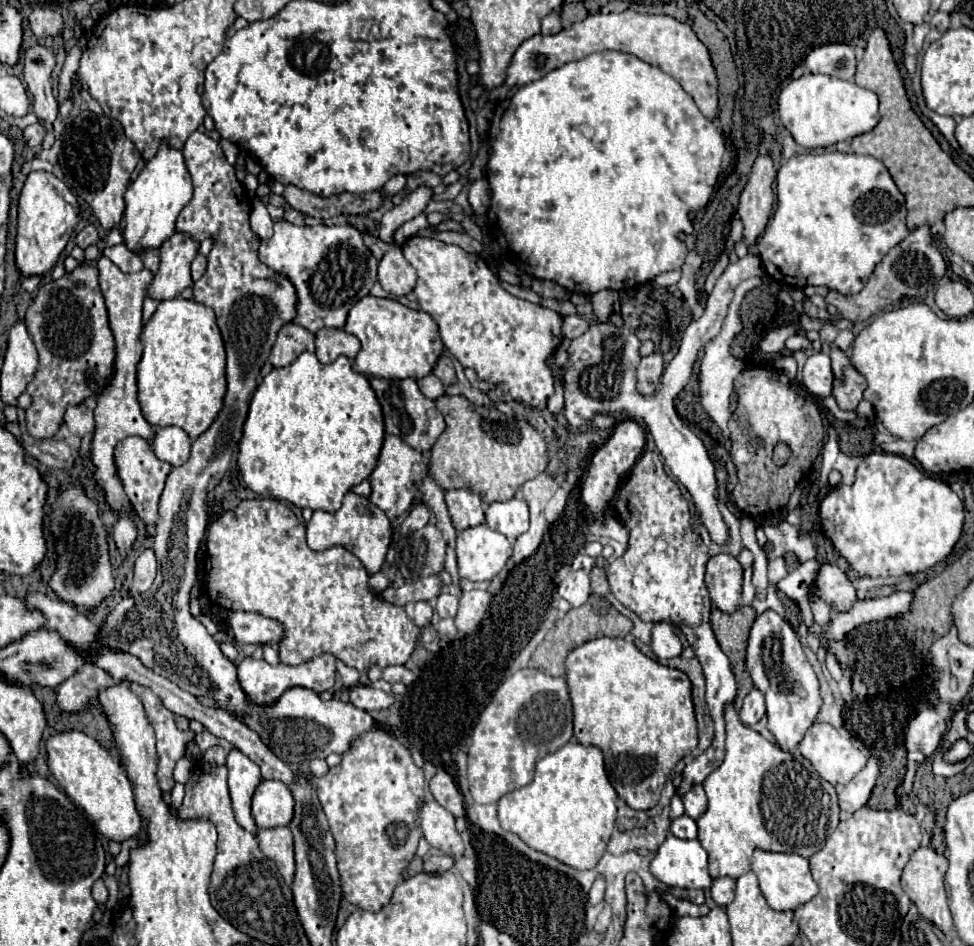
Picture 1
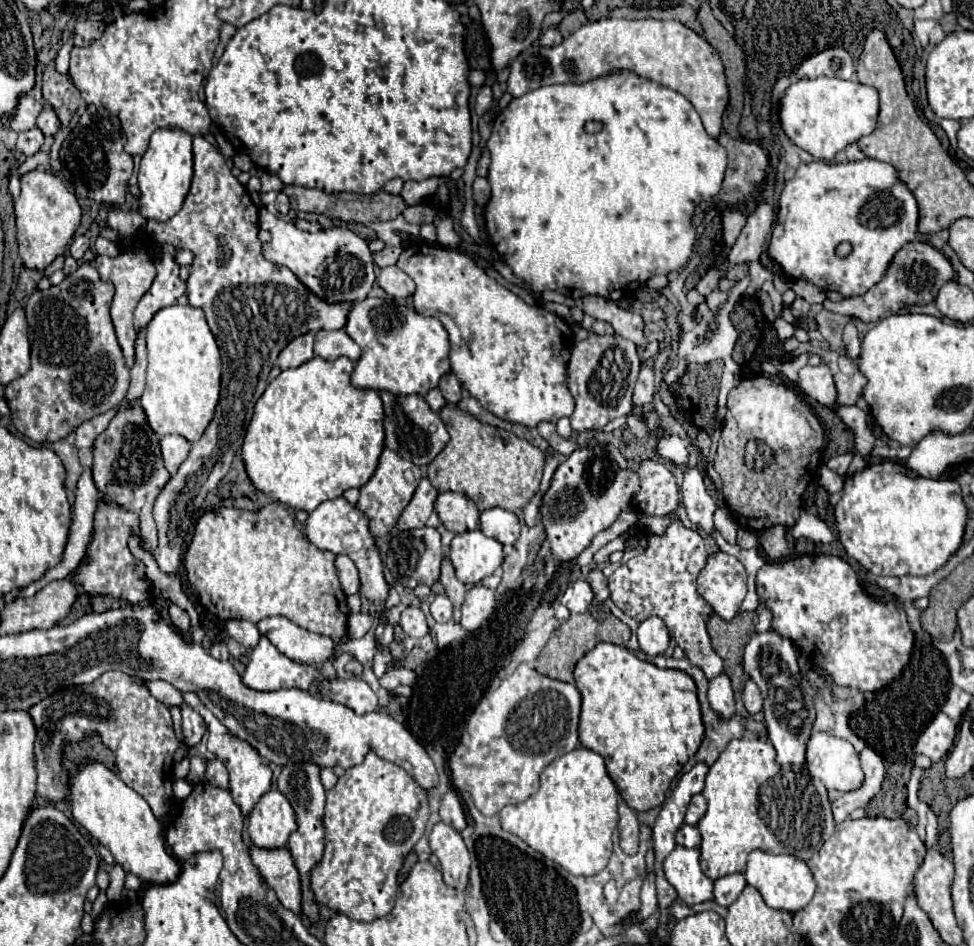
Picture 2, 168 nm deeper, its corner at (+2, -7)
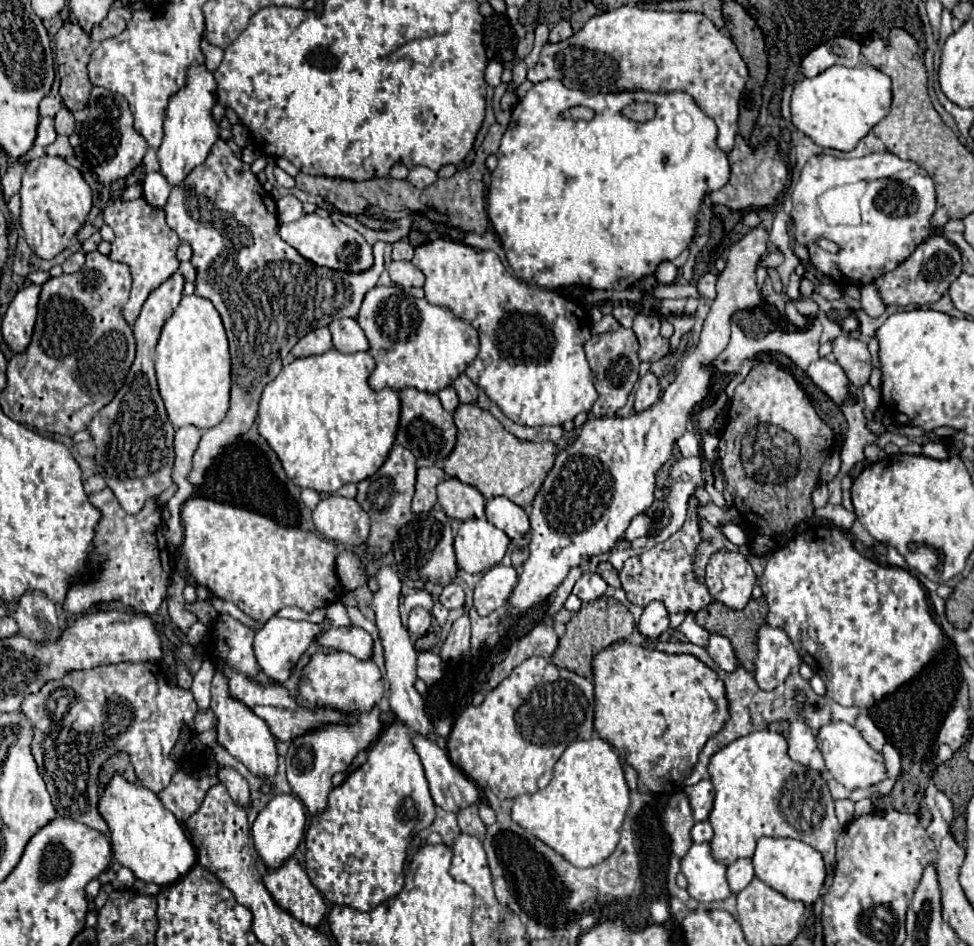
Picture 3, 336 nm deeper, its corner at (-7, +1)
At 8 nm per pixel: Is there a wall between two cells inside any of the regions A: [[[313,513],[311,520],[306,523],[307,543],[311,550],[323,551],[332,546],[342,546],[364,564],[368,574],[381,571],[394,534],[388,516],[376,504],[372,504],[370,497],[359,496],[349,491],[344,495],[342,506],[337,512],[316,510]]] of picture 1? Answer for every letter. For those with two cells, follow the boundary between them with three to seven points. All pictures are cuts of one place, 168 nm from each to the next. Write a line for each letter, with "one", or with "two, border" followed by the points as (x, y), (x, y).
A: one

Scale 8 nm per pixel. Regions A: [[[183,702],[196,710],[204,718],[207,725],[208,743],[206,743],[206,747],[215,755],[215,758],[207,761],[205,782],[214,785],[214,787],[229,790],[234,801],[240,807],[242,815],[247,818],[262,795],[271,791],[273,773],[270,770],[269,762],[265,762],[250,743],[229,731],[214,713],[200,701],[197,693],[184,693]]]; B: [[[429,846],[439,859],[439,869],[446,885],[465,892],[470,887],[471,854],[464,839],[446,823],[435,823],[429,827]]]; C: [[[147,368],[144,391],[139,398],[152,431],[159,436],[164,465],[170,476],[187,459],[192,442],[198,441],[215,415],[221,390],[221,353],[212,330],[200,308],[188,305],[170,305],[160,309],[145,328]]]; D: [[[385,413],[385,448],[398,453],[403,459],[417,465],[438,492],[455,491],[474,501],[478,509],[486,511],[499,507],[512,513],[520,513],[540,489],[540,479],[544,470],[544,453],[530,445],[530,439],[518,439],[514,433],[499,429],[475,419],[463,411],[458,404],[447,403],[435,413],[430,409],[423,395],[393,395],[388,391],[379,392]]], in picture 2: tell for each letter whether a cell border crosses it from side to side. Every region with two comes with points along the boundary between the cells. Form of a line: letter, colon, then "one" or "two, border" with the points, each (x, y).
A: two, border (214, 758), (227, 771), (229, 790)
B: one
C: two, border (160, 439), (166, 434), (181, 434), (190, 444)
D: two, border (439, 413), (449, 439), (426, 466), (425, 471)

